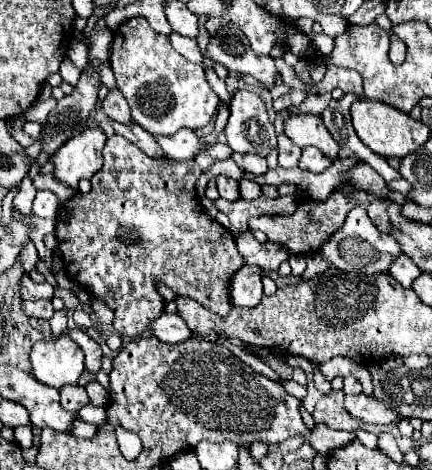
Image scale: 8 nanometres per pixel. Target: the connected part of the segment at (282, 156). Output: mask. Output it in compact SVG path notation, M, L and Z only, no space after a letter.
M279 136L279 166L281 168L295 168L301 156L301 148L295 148L295 144L287 136Z

